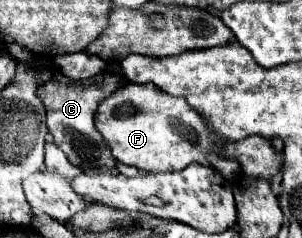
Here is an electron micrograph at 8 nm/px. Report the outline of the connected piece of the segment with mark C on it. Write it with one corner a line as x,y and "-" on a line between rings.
53,65
41,69
39,73
41,73
39,97
43,99
43,105
47,109
47,127
53,133
53,143
67,155
67,159
73,165
85,171
113,169
117,161
113,159
109,145
105,143
105,139
95,127
95,115
97,115
97,107
101,105
101,101
119,89
121,77
115,73
99,73
91,79
73,81
73,79
67,79
63,73
59,73
59,69

